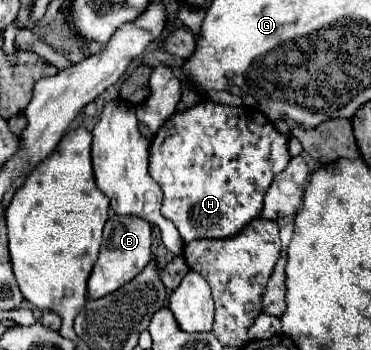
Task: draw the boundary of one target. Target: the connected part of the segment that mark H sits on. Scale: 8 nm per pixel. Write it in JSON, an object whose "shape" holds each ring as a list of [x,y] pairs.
{"shape":[[[203,99],[193,109],[175,113],[151,139],[149,173],[163,189],[161,215],[177,227],[185,243],[191,239],[235,237],[245,225],[259,217],[263,209],[263,197],[273,177],[287,167],[291,159],[287,151],[287,139],[287,135],[281,135],[273,127],[265,113],[243,105],[231,107]]]}

